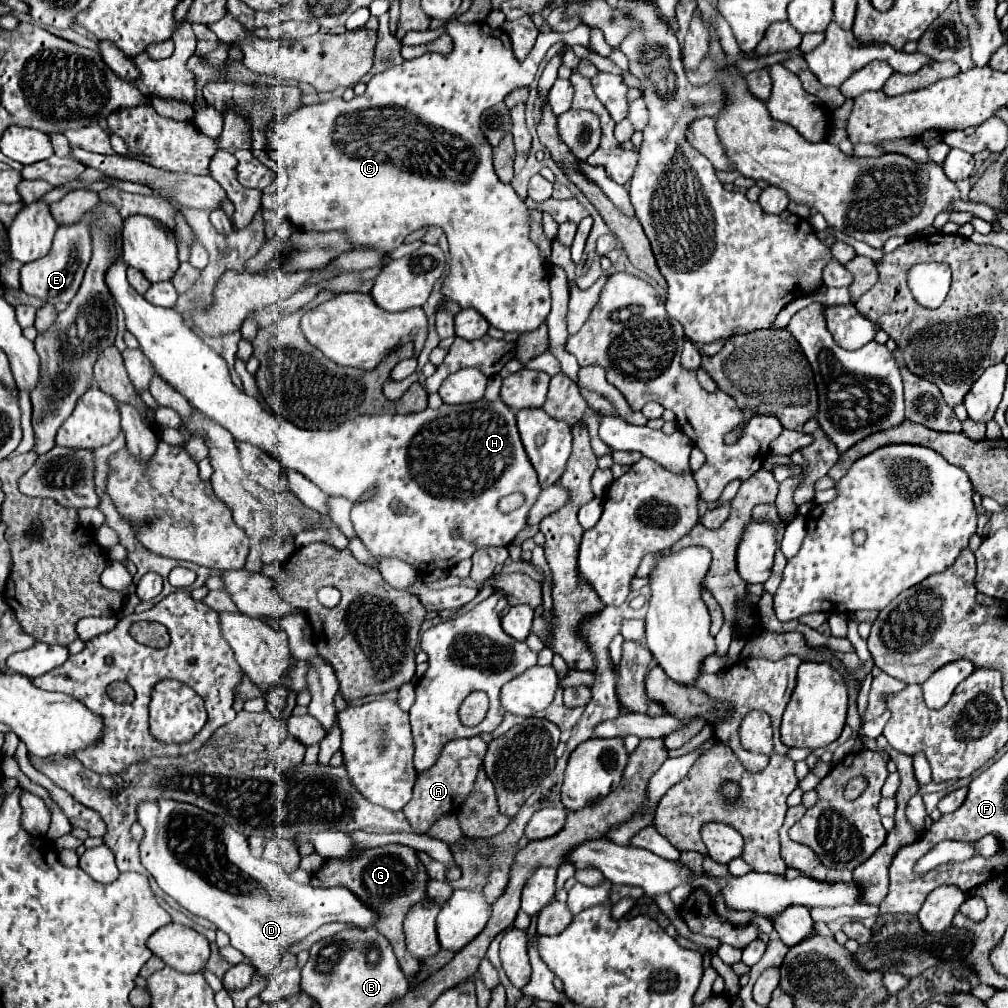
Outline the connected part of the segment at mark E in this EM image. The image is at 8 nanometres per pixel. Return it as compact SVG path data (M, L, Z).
M74 223L74 225L64 225L58 227L56 235L54 235L54 243L52 249L46 257L36 259L28 265L22 267L22 291L34 297L40 297L42 301L54 305L54 303L68 303L84 277L84 271L90 263L90 255L92 255L92 239L90 239L90 231L86 223Z

